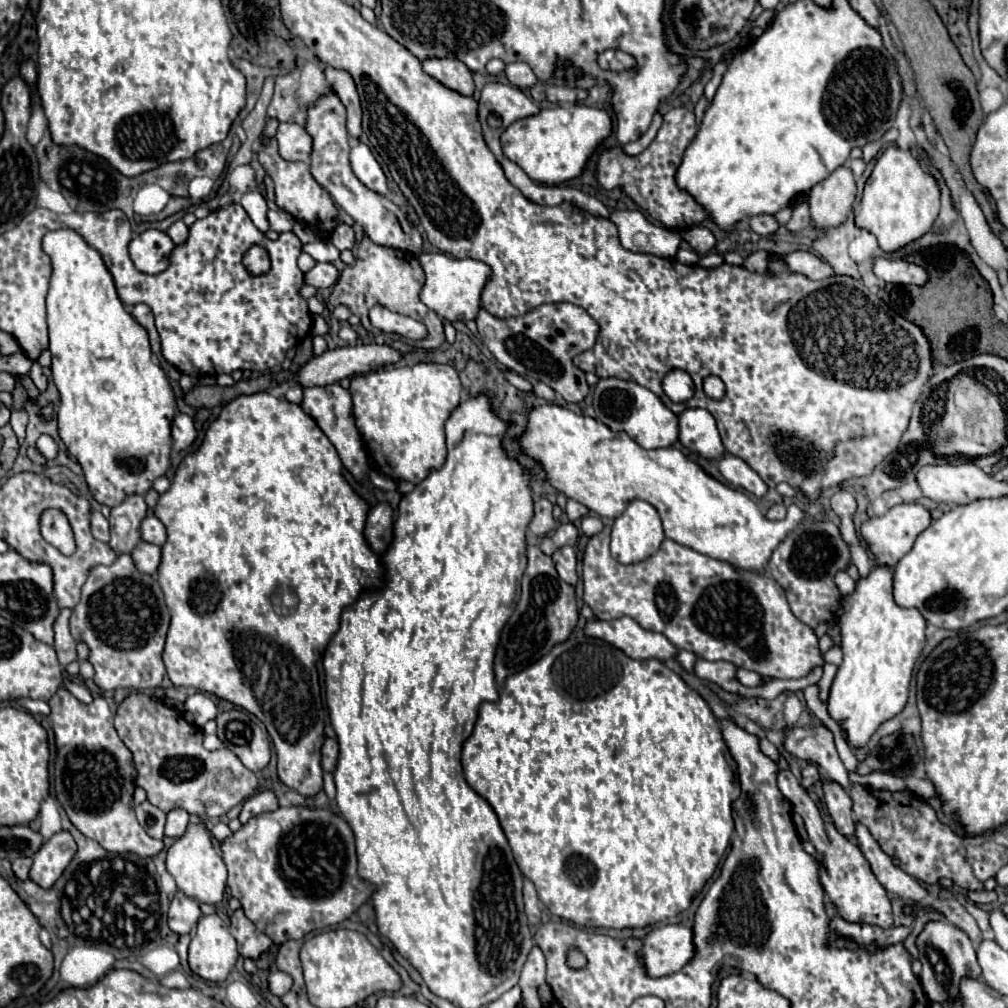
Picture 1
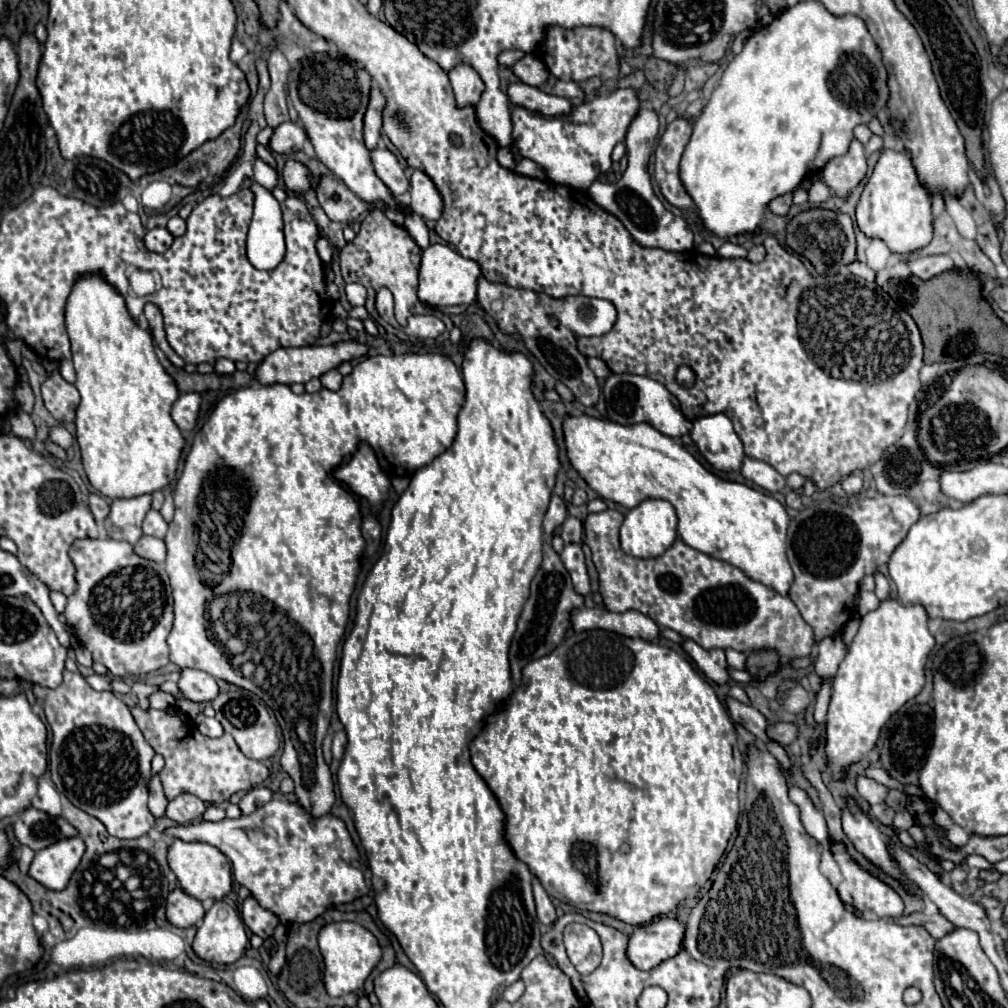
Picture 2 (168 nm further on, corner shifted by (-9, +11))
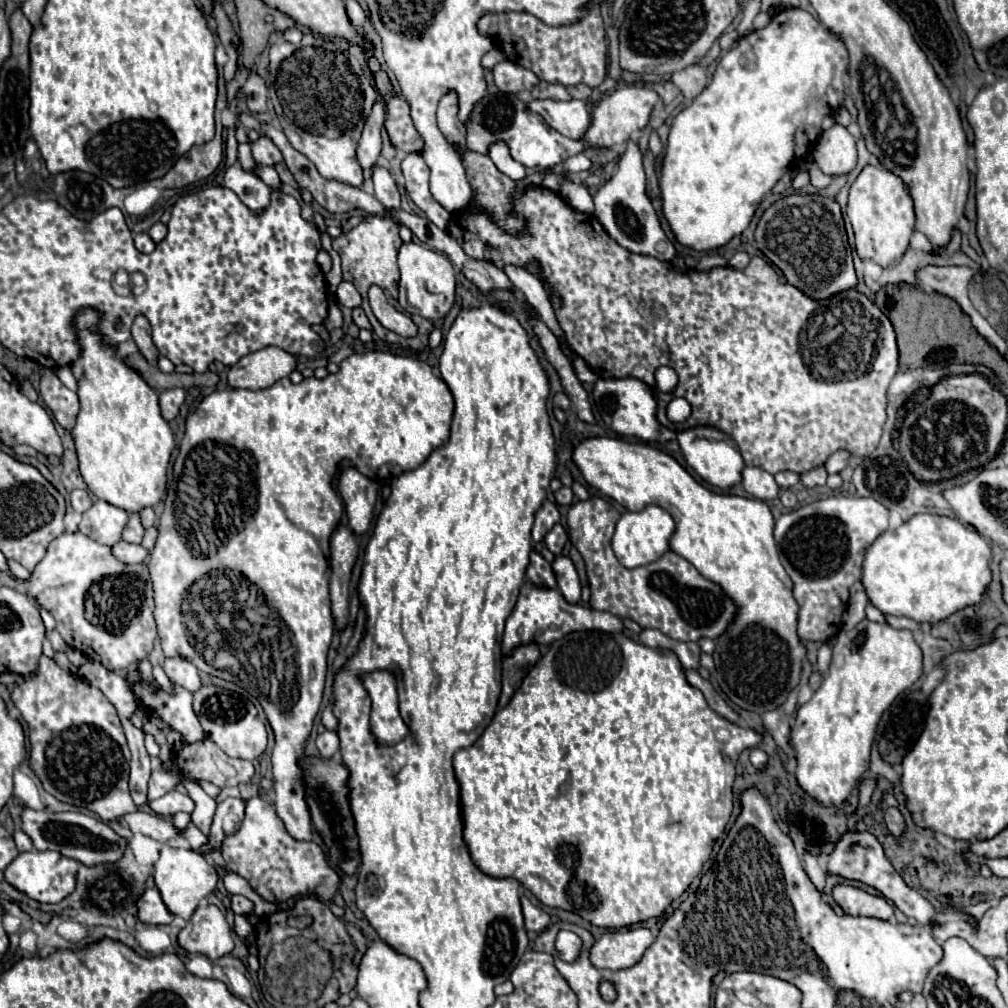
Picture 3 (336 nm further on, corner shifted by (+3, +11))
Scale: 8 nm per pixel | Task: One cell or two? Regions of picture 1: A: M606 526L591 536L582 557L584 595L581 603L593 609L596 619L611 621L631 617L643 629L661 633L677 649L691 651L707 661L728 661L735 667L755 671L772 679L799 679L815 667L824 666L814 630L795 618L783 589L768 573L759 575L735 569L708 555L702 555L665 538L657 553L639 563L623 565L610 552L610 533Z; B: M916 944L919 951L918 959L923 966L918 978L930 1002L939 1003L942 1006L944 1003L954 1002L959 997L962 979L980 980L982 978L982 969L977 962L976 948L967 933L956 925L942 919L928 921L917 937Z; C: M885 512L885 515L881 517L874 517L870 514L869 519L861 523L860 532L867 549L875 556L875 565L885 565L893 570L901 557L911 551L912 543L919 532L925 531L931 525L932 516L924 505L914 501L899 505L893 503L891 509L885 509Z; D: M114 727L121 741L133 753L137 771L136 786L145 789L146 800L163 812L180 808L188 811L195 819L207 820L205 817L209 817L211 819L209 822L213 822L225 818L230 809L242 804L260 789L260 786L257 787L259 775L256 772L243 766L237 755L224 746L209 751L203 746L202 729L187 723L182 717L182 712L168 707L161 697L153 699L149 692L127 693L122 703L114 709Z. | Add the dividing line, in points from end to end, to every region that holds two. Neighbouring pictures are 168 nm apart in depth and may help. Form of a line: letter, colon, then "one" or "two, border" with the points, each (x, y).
A: one
B: one
C: one
D: one

